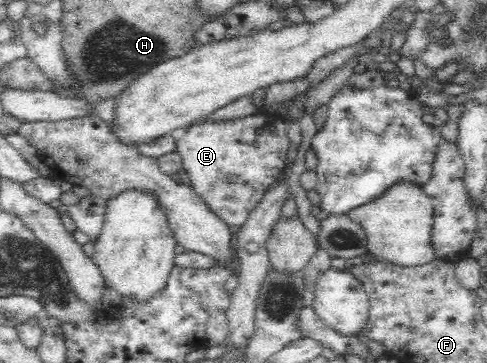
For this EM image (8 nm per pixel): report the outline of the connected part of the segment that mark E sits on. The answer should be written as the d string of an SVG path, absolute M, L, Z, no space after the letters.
M264 109L236 121L215 123L206 121L200 125L192 125L182 130L176 140L175 151L182 158L182 167L190 177L190 187L196 195L202 197L210 211L226 225L240 227L248 219L250 213L259 204L265 191L270 188L286 166L286 156L289 148L287 125L284 120L277 119Z

